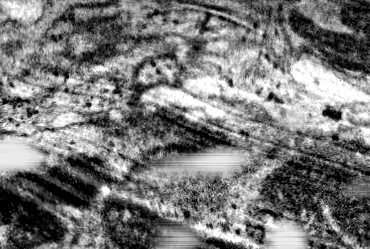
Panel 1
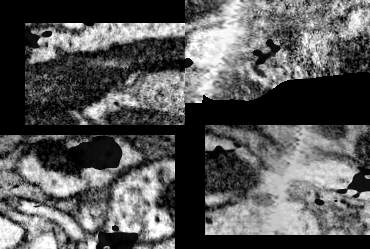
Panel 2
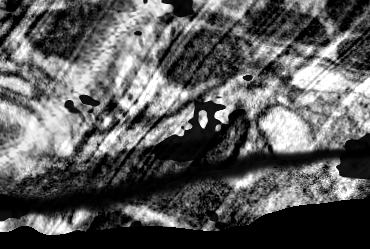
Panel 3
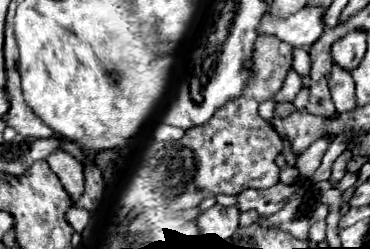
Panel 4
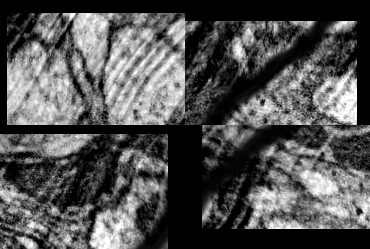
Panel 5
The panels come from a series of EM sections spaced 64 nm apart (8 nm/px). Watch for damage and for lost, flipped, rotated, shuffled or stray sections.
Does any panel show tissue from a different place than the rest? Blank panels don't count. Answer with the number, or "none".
4

